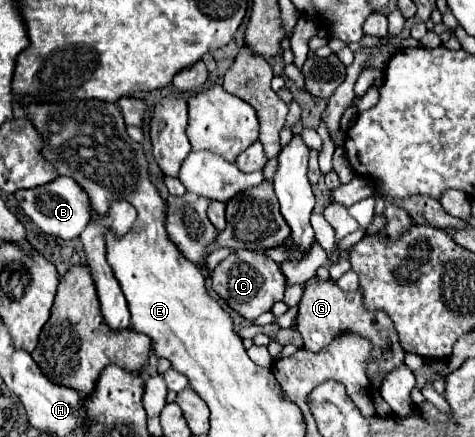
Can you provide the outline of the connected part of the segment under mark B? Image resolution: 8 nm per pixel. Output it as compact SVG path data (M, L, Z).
M58 176L54 182L38 186L38 208L22 208L24 214L46 234L58 236L62 240L78 238L80 232L90 222L90 198L84 188L68 176Z

